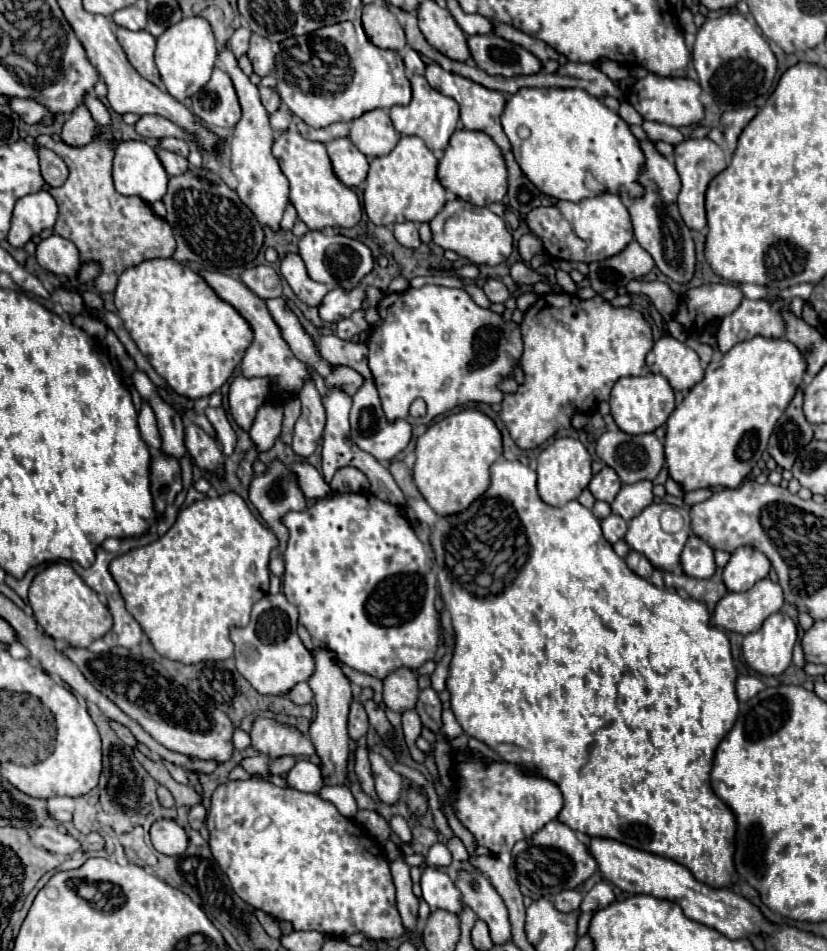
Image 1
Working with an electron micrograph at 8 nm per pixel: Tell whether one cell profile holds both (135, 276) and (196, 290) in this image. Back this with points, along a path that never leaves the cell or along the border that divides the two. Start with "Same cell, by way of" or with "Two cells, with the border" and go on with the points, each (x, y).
Same cell, by way of (170, 288), (189, 301)

